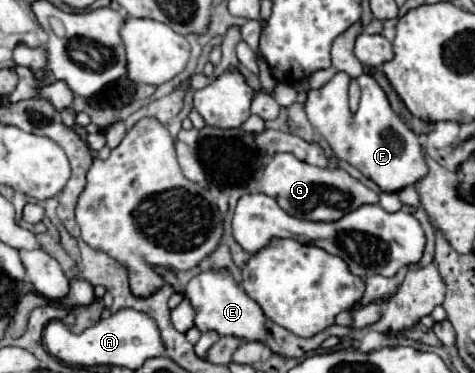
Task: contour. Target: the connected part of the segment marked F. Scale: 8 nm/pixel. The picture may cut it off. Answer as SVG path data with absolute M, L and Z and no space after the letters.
M337 73L323 89L309 91L305 105L311 125L323 135L341 161L357 167L367 179L375 181L381 191L393 193L421 181L427 175L427 163L423 159L419 137L393 113L385 91L365 73L359 77L361 103L357 115L353 115L347 95L349 83L351 77L347 73Z

